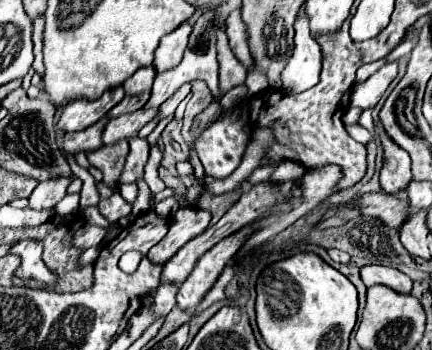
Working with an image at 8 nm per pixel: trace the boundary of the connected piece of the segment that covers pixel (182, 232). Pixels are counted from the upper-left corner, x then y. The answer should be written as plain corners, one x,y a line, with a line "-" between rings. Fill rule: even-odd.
180,208
170,220
168,234
160,244
152,248
152,252
148,252
148,258
154,262
170,260
186,242
202,234
208,228
210,220
209,211
199,208

